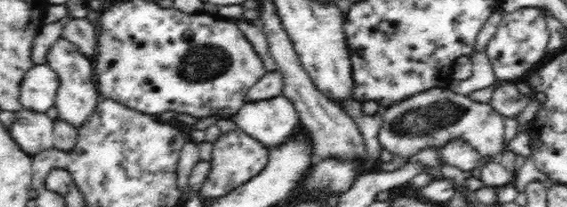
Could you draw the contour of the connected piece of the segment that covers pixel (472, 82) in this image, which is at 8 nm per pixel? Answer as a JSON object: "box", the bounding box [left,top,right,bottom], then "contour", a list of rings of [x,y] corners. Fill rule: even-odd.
{"box":[449,50,497,96],"contour":[[[485,50],[474,52],[470,58],[473,63],[472,76],[466,81],[452,81],[449,91],[468,96],[480,89],[491,87],[497,81],[492,62]]]}

